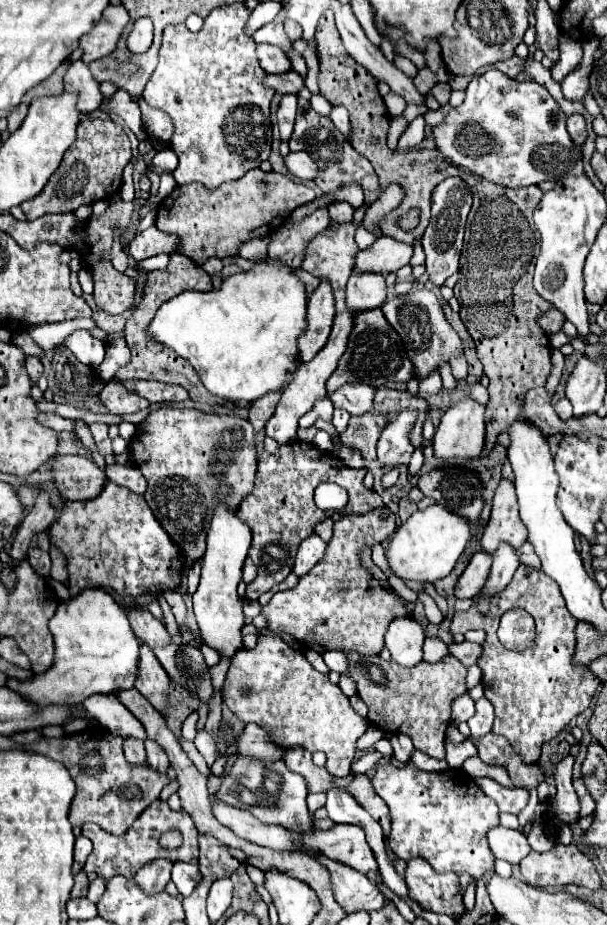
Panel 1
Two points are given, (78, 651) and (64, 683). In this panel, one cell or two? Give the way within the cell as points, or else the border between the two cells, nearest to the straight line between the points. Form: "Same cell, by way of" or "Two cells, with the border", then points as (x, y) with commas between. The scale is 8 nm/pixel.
Same cell, by way of (78, 669)

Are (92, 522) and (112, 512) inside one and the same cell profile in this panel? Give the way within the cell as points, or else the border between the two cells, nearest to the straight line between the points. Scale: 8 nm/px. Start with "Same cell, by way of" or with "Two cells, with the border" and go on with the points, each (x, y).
Same cell, by way of (100, 517)

